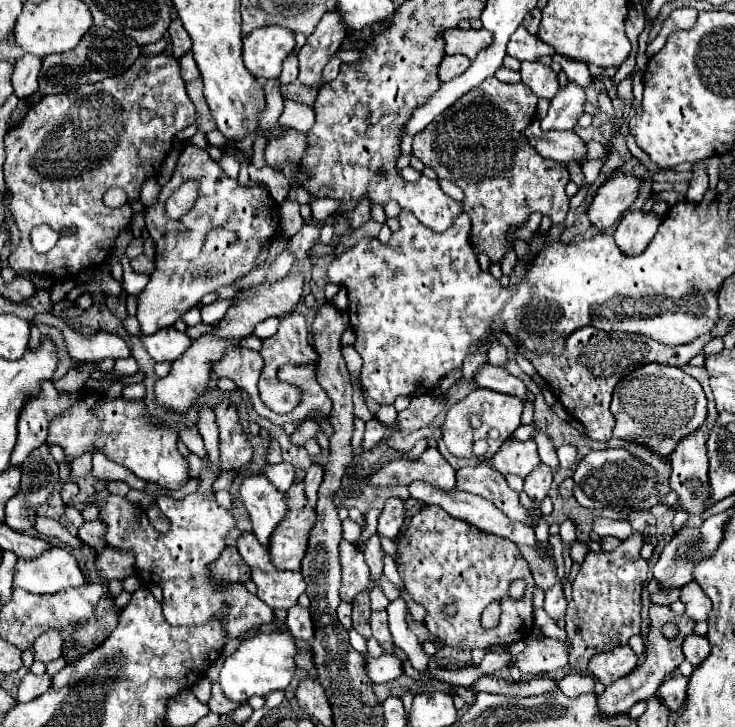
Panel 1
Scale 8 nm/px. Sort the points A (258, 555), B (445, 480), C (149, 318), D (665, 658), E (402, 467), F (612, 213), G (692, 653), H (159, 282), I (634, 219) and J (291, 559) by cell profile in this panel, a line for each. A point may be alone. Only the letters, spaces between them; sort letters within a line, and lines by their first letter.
A
B E
C H
D
F
G
I
J

